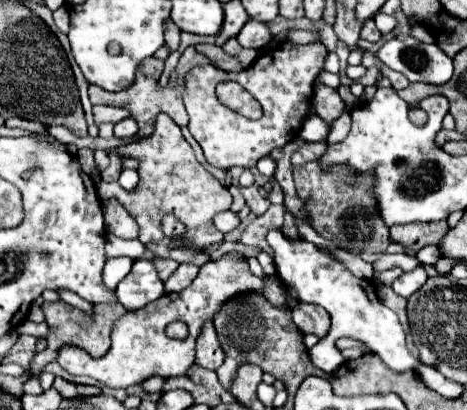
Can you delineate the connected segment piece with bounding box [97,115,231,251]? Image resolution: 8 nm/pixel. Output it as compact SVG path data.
M159 115L155 133L149 139L123 145L115 151L121 157L133 157L139 161L139 185L135 191L129 193L118 182L100 181L97 184L97 193L100 199L115 197L121 201L121 205L139 225L141 243L165 239L161 235L161 219L167 213L177 215L187 225L187 233L181 237L181 241L191 241L199 251L205 251L209 245L223 241L223 233L217 231L213 225L213 215L231 207L231 193L199 165L191 145L181 133L181 127L169 115Z

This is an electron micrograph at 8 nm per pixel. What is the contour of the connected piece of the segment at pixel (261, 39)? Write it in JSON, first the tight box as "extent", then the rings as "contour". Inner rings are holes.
{"extent":[237,19,273,49],"contour":[[[249,19],[249,23],[245,23],[245,27],[241,29],[241,35],[237,35],[237,41],[249,49],[263,49],[271,39],[273,35],[269,27],[255,19]]]}

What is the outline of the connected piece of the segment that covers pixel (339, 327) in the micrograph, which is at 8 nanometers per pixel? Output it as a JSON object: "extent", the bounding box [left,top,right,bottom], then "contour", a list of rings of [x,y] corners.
{"extent":[267,231,419,373],"contour":[[[269,231],[267,243],[273,249],[273,259],[277,267],[277,277],[281,283],[293,291],[297,291],[297,299],[301,303],[317,303],[331,315],[331,329],[325,339],[321,339],[313,349],[309,349],[311,361],[315,367],[333,373],[343,361],[341,353],[335,349],[335,341],[341,337],[349,337],[365,343],[375,355],[379,355],[393,371],[409,371],[415,369],[419,359],[415,359],[405,345],[405,331],[395,315],[395,311],[387,309],[379,303],[375,285],[365,279],[357,279],[349,273],[339,261],[331,259],[323,251],[319,251],[313,243],[297,239],[287,239],[281,231]]]}

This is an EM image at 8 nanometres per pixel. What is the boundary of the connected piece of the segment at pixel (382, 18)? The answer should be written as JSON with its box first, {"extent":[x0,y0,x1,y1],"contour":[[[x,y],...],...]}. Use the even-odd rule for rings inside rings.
{"extent":[375,11,397,35],"contour":[[[381,11],[375,15],[375,25],[377,25],[377,29],[383,33],[383,35],[387,35],[387,33],[391,33],[393,29],[395,29],[395,25],[397,25],[397,21],[395,21],[395,17],[389,17],[389,15],[383,15]]]}

